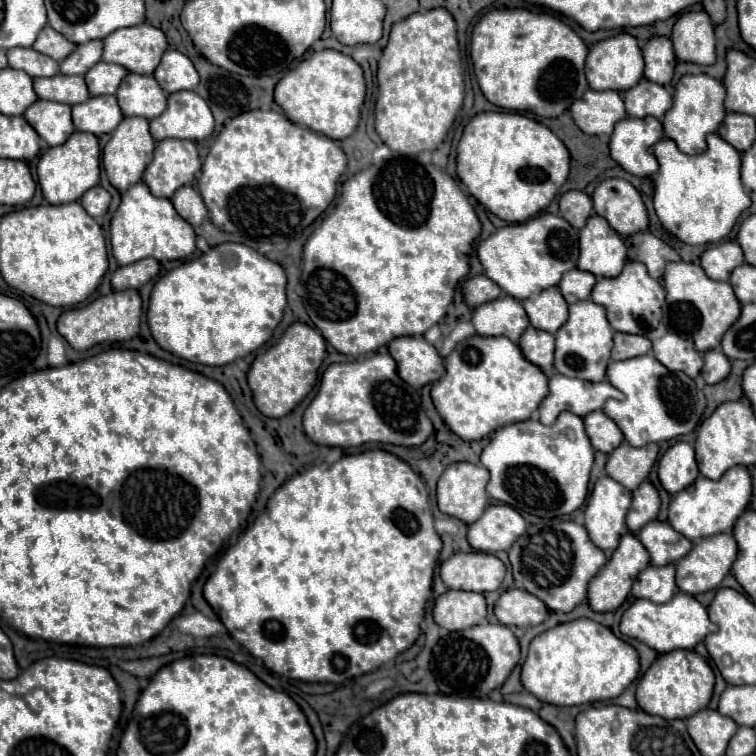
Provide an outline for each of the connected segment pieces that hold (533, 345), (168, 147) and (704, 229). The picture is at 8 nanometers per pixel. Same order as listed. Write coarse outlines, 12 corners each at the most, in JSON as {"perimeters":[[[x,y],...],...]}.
{"perimeters":[[[528,327],[520,349],[528,361],[552,369],[554,335]],[[158,141],[144,183],[170,199],[200,171],[194,141]],[[718,133],[652,147],[654,209],[688,245],[726,237],[752,205]]]}

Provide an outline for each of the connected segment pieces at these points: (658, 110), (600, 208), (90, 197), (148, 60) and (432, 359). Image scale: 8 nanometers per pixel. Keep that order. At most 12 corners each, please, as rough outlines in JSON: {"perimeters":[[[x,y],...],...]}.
{"perimeters":[[[644,77],[624,93],[630,117],[662,115],[672,107],[666,87]],[[606,179],[594,209],[620,235],[648,231],[636,187]],[[96,185],[80,203],[92,217],[108,211],[110,193]],[[140,23],[110,33],[102,59],[152,75],[164,31]],[[424,337],[392,339],[400,377],[414,389],[444,375]]]}

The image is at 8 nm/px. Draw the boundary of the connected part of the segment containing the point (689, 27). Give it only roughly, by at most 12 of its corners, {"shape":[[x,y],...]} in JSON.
{"shape":[[706,11],[684,13],[672,31],[680,61],[714,63]]}

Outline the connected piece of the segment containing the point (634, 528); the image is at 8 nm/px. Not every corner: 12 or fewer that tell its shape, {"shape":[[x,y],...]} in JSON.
{"shape":[[650,481],[632,491],[626,525],[638,533],[654,521],[660,497]]}

